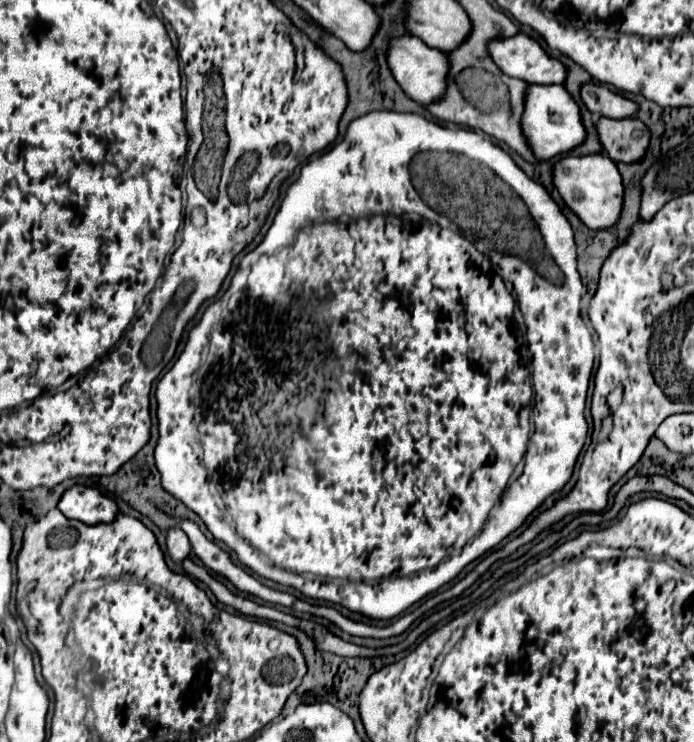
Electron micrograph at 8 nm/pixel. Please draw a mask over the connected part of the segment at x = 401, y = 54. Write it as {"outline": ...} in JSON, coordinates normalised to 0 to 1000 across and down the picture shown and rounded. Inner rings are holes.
{"outline":[[[581,49],[563,57],[561,65],[561,92],[581,119],[581,124],[604,140],[624,140],[641,129],[644,121],[644,97],[647,97],[647,75],[630,65],[618,65],[601,49]]]}

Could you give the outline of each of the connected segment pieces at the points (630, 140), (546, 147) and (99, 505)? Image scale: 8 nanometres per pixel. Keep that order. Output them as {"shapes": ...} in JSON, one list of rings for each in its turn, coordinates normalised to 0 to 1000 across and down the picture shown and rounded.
{"shapes":[[[[866,159],[860,164],[860,175],[875,210],[886,218],[901,221],[921,218],[935,199],[938,178],[918,159],[901,159],[901,162]]],[[[762,116],[756,132],[756,156],[754,156],[756,183],[762,197],[771,202],[774,213],[791,216],[803,208],[823,205],[826,199],[837,197],[846,186],[846,175],[837,164],[837,151],[829,132],[814,121],[814,116]]],[[[108,652],[99,658],[82,682],[94,698],[114,701],[120,706],[160,706],[169,693],[171,682],[163,671],[148,668],[137,658],[125,658],[117,652]]]]}

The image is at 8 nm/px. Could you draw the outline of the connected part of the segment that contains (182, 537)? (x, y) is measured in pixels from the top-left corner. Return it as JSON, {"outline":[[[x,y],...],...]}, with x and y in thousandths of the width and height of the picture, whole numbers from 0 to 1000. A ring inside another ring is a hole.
{"outline":[[[246,712],[241,717],[241,741],[244,741],[244,749],[255,760],[261,760],[267,752],[272,752],[272,747],[275,747],[275,730],[272,730],[269,720],[261,712]]]}

